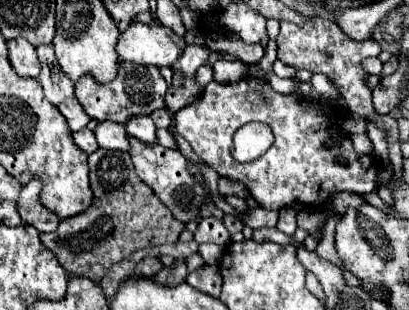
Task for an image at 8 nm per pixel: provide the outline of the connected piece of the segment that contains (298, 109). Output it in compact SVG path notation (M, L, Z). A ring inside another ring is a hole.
M244 76L236 84L208 84L204 92L188 106L176 112L176 132L182 134L192 150L220 176L242 182L252 194L252 198L258 202L258 206L266 210L282 210L292 204L302 206L318 206L330 202L330 198L336 192L352 192L352 194L368 194L380 186L378 172L374 156L358 154L352 146L350 134L346 134L340 126L338 118L330 118L326 112L320 112L312 100L312 84L310 82L298 82L298 90L290 94L276 92L264 78L256 76ZM248 122L264 122L274 132L274 144L270 150L256 158L254 162L238 162L232 158L232 136L238 128L242 128Z

